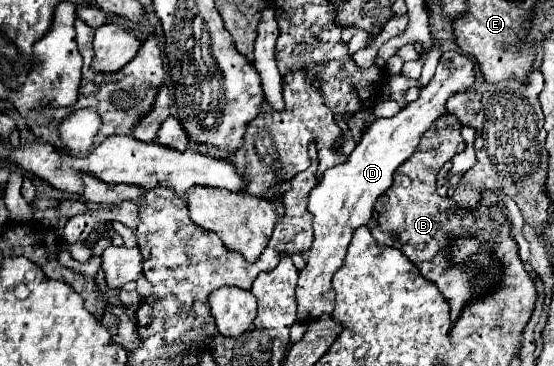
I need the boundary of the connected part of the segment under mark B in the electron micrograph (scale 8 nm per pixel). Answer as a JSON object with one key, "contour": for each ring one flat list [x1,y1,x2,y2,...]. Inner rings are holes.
{"contour":[[441,115,433,127,427,129,427,135,423,135,419,147,415,149,415,155,411,159,407,159,397,175,395,181,391,185,391,189,381,195,377,199,375,211,379,213,379,225,373,233,379,233,379,237,375,239,379,245,391,245,395,249,399,249,401,253,405,253,409,257,409,261,421,271,421,275,431,281,433,285,437,285,437,289,447,297,449,305,451,305,451,319,455,323,455,319,459,317,459,311,463,311,463,307,467,307,467,303,471,303,471,287,467,287,467,275,455,275,455,271,459,271,459,267,455,267,455,263,451,263,451,259,447,259,447,239,455,239,455,235,479,235,479,243,487,243,491,247,491,243,495,243,495,227,497,223,493,223,493,219,489,219,487,207,479,207,473,211,463,211,455,205,455,201,451,197,441,197,437,193,437,173,441,169,441,165,445,165,447,161,451,161,453,155,465,151,467,143,461,137,461,123,455,115]]}

